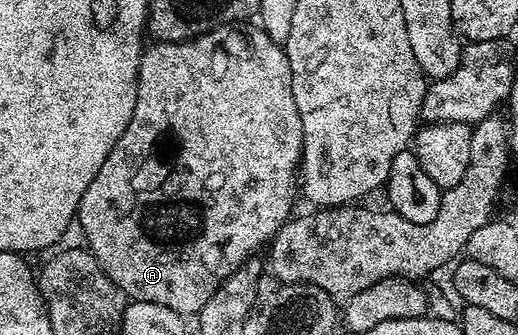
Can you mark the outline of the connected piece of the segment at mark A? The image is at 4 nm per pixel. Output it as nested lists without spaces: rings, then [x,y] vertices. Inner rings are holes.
[[[223,25],[214,27],[207,35],[197,35],[194,39],[189,39],[183,43],[159,43],[155,42],[154,47],[147,46],[142,53],[142,60],[138,66],[138,96],[136,97],[136,109],[132,121],[128,125],[128,129],[124,129],[124,133],[120,137],[120,141],[116,141],[116,145],[108,153],[108,157],[104,161],[104,165],[100,165],[100,173],[96,173],[96,177],[92,177],[92,181],[88,185],[88,189],[84,193],[84,197],[78,206],[78,214],[76,222],[82,226],[82,232],[86,238],[85,246],[89,252],[94,255],[96,261],[99,262],[100,269],[115,283],[116,286],[126,296],[127,300],[138,300],[140,302],[156,302],[157,305],[167,306],[168,309],[174,310],[183,317],[194,317],[200,309],[204,309],[204,305],[208,305],[208,297],[212,297],[212,293],[216,293],[216,289],[220,289],[220,285],[228,276],[230,276],[237,267],[242,266],[247,259],[257,256],[258,250],[265,248],[267,244],[273,240],[280,228],[291,218],[290,210],[294,207],[294,191],[300,187],[300,164],[302,162],[302,122],[300,121],[300,113],[296,109],[296,97],[292,97],[292,69],[288,65],[288,57],[286,56],[283,44],[272,41],[272,37],[268,37],[266,32],[261,29],[255,31],[241,31],[238,25]],[[170,139],[174,142],[174,156],[171,159],[165,159],[158,150],[166,147],[170,143]]]

